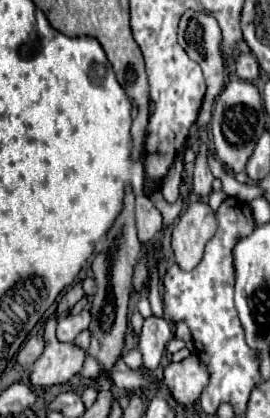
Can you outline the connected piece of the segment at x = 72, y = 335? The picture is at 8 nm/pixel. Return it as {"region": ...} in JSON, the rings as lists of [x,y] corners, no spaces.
{"region":[[[83,310],[81,314],[75,316],[69,314],[57,322],[57,338],[61,342],[73,342],[81,330],[89,328],[89,322],[91,322],[89,310]]]}

